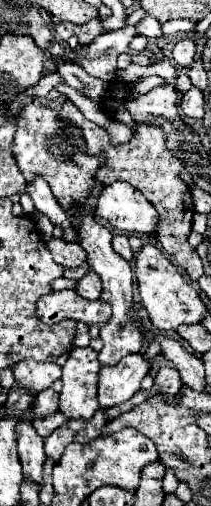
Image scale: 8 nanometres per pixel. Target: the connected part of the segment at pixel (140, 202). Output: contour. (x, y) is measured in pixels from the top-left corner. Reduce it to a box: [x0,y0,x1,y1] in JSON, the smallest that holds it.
[95,182,157,234]

